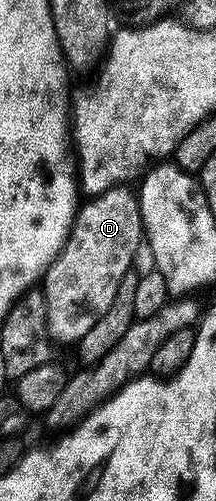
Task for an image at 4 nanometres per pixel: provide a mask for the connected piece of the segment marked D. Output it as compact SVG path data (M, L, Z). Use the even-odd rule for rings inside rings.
M116 184L112 188L108 188L102 194L96 194L87 197L85 201L78 207L78 212L74 216L74 223L70 225L70 237L66 239L66 243L62 245L62 250L52 260L52 264L46 269L44 277L40 282L40 290L44 295L45 309L44 309L44 326L50 334L58 342L70 342L70 344L77 343L79 338L84 336L84 332L88 332L88 328L92 328L92 324L96 324L96 320L100 320L100 316L104 316L104 312L108 312L108 308L112 304L112 300L116 296L118 291L118 285L120 280L124 280L124 276L131 273L132 267L130 266L134 262L134 253L138 250L138 242L143 241L144 227L142 225L142 213L138 207L138 196L133 189L129 190L129 185Z

